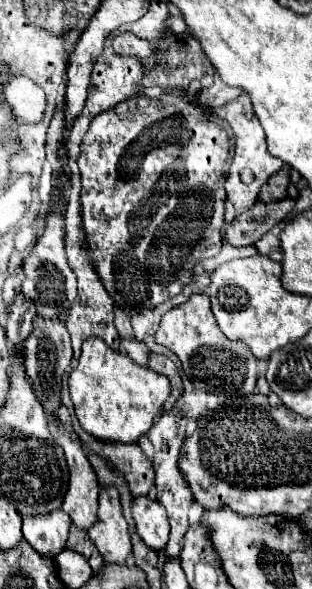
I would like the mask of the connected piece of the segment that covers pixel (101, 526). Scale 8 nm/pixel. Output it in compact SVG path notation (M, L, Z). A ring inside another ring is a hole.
M114 485L100 489L98 519L88 529L88 537L102 553L106 563L126 563L132 545L128 535L128 523L120 507L120 495Z

